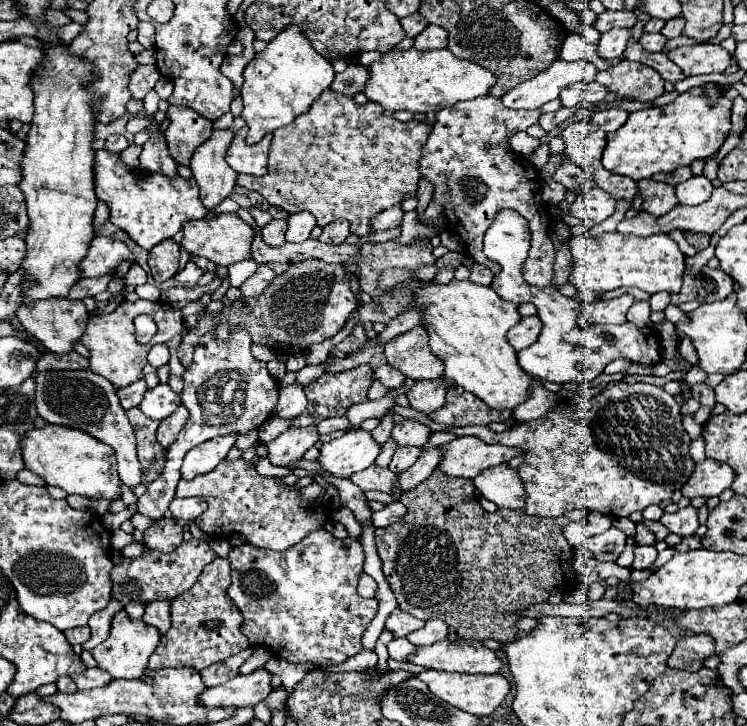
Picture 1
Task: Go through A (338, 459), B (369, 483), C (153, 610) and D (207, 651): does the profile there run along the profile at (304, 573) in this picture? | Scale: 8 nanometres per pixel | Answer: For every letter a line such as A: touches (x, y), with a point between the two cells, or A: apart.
A: apart
B: apart
C: apart
D: touches (235, 603)

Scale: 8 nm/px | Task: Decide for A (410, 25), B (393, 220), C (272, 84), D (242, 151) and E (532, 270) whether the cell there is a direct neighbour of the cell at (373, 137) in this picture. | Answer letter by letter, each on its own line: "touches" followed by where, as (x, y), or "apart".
A: apart
B: touches (382, 211)
C: touches (303, 112)
D: touches (267, 161)
E: touches (422, 151)

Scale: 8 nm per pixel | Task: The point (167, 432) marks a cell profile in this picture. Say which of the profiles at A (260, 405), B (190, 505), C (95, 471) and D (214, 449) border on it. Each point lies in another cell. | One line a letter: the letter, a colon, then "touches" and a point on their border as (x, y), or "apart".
A: touches (182, 427)
B: apart
C: apart
D: apart

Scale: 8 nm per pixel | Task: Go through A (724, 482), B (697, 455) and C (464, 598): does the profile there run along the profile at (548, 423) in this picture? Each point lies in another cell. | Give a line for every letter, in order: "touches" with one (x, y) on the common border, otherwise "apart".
A: touches (688, 477)
B: touches (689, 452)
C: touches (542, 516)

